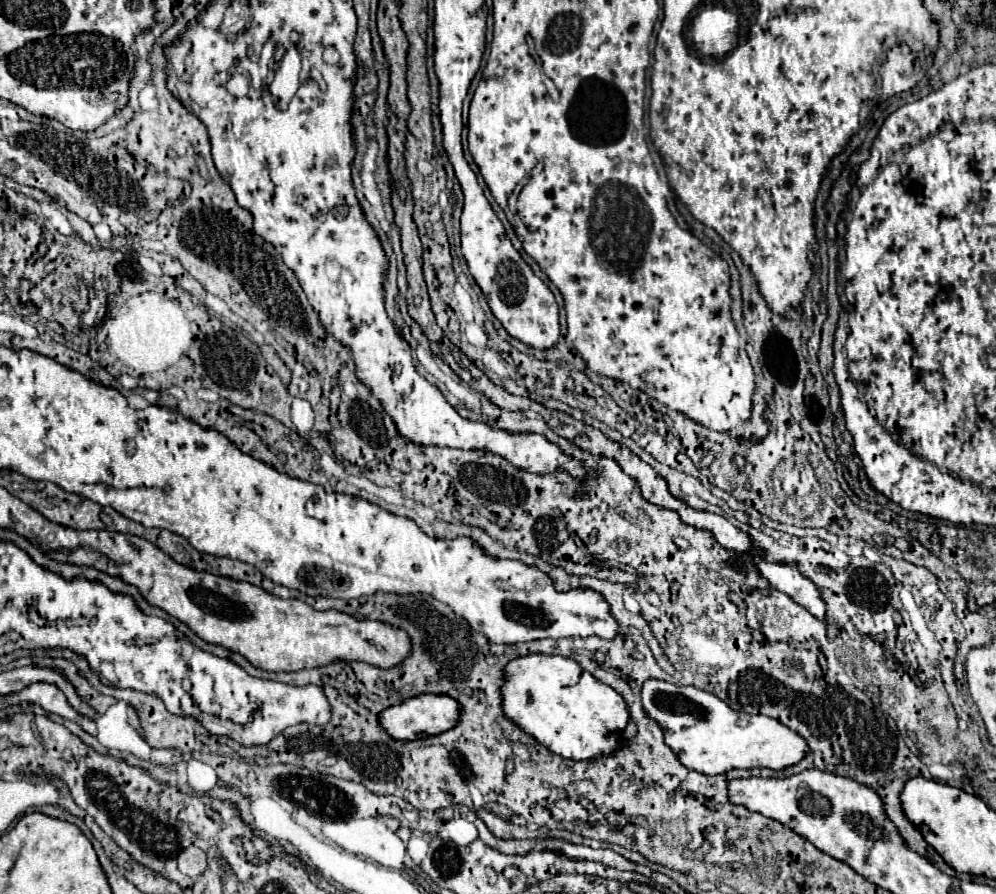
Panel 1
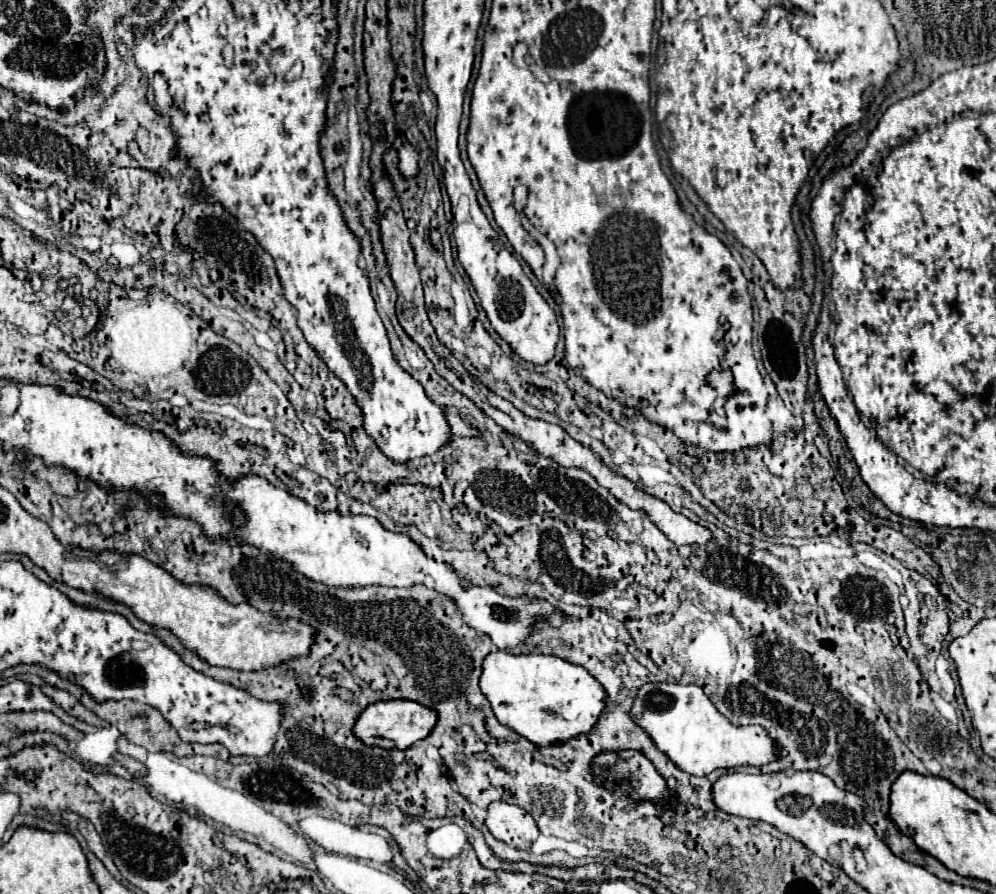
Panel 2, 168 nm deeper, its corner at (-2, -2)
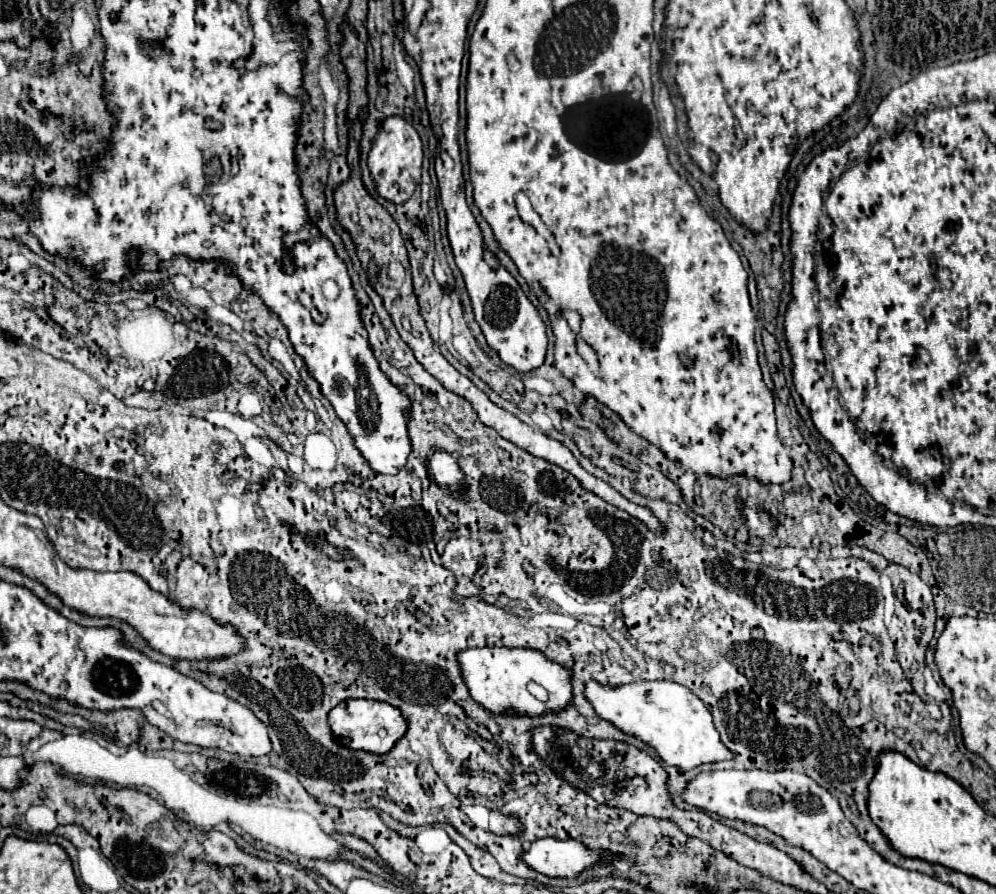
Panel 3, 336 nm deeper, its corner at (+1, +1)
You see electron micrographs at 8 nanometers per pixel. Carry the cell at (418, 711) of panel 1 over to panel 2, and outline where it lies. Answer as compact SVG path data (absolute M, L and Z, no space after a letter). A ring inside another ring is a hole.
M388 700L388 702L376 702L372 706L368 706L360 718L356 720L354 726L354 734L368 746L380 746L380 748L398 748L398 750L406 750L410 748L416 740L426 738L434 724L438 720L436 710L418 704L414 700Z

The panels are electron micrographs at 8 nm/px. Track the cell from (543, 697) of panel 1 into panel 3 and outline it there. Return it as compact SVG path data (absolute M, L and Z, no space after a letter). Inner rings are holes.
M481 647L481 649L465 649L463 653L457 653L457 661L463 673L463 681L469 689L469 695L481 703L485 709L493 711L493 713L505 713L507 709L515 709L519 713L527 713L527 715L541 715L545 711L561 711L563 707L567 707L571 703L571 671L565 669L563 665L557 665L553 661L549 661L541 651L533 651L533 649L509 649L509 647ZM535 681L539 685L543 685L549 691L549 701L541 703L537 701L529 691L527 691L527 683Z

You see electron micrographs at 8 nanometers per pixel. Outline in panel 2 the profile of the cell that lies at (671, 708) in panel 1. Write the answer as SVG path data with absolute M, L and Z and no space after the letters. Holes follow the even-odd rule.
M670 682L644 684L638 690L630 710L638 726L642 726L654 744L684 772L692 776L708 776L716 768L764 766L780 756L778 744L762 726L734 726L698 686L682 686Z

